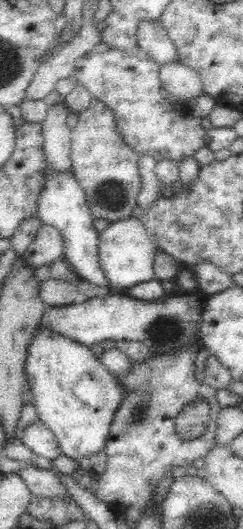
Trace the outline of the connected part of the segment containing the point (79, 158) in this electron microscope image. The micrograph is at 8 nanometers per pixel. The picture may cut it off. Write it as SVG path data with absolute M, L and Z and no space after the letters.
M93 99L90 107L76 114L77 124L71 129L71 169L84 190L92 217L108 222L126 219L137 206L141 188L139 154L118 135L114 114L106 104Z

